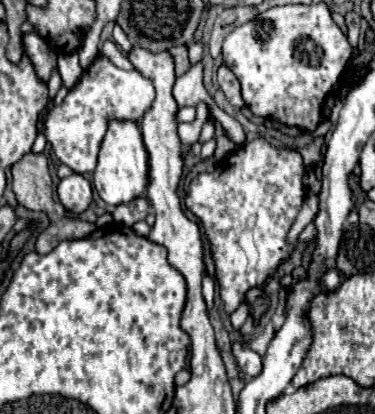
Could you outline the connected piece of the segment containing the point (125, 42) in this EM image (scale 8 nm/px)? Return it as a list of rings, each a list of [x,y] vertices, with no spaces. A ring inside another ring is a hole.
[[[118,24],[114,26],[114,42],[116,42],[116,44],[118,44],[118,46],[120,46],[120,48],[122,48],[126,54],[128,54],[128,50],[132,48],[130,38],[126,36],[126,32],[124,32],[124,30],[122,30]]]

